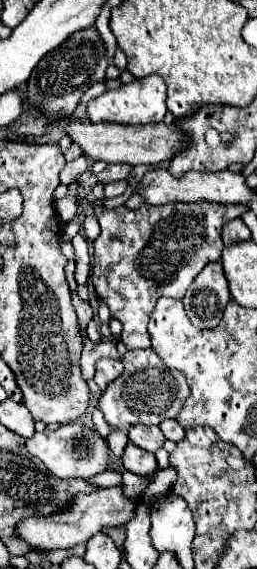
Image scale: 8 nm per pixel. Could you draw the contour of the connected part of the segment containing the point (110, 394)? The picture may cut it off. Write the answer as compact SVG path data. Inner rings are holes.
M150 348L126 352L122 362L124 374L114 380L114 384L110 384L110 388L106 388L98 400L98 408L112 428L128 430L136 424L160 424L162 420L174 418L180 412L186 396L190 394L186 378L180 372L166 368L166 364L162 364L158 354Z

